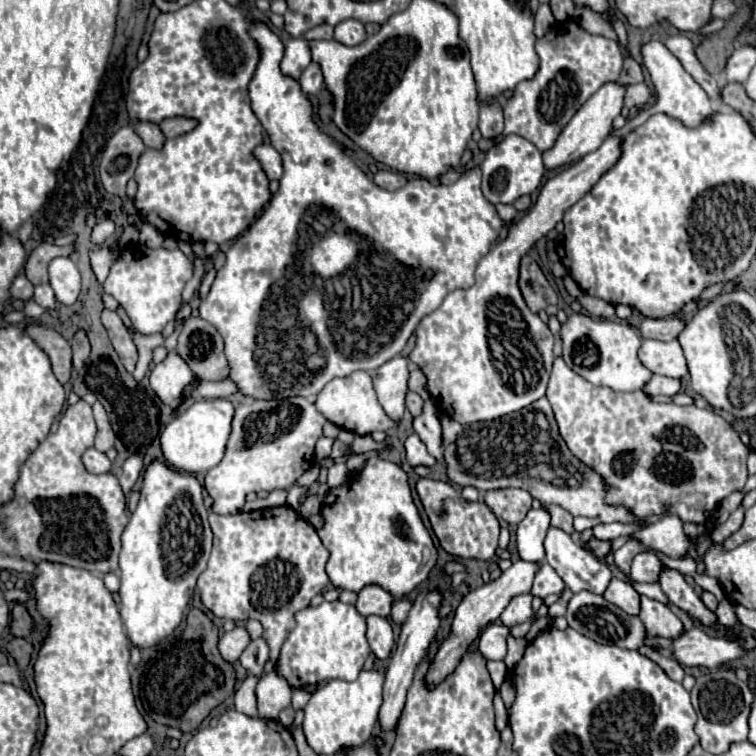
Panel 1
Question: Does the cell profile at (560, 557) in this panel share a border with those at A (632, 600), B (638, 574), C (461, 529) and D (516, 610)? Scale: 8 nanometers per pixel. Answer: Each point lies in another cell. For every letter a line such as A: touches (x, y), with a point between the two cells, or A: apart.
A: touches (608, 584)
B: apart
C: apart
D: apart

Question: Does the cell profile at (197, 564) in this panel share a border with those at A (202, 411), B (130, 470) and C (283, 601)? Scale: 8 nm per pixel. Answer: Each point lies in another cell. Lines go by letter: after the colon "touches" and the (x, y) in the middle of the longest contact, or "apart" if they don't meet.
A: touches (180, 471)
B: touches (142, 475)
C: touches (209, 553)

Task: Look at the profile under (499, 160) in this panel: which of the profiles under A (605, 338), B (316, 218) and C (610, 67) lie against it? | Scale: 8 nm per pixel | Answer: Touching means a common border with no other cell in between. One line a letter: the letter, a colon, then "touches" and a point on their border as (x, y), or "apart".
A: apart
B: touches (481, 189)
C: touches (524, 138)

